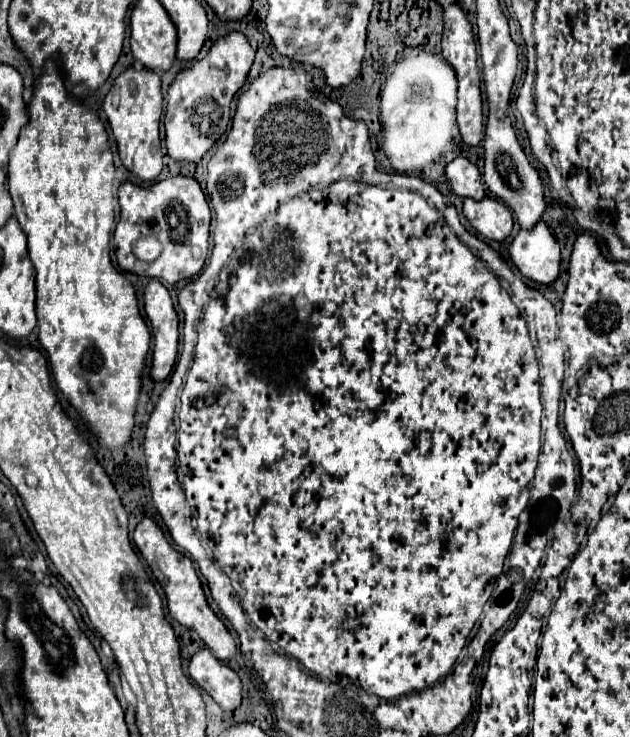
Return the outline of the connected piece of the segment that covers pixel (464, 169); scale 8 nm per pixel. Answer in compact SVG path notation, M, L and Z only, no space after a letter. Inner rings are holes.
M456 157L446 165L446 177L452 185L452 191L460 197L472 197L476 201L486 197L486 187L482 183L482 175L474 163L466 157Z

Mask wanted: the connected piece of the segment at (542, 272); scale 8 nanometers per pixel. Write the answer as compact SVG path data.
M544 221L532 233L520 231L514 237L510 257L518 271L534 283L552 285L560 275L560 245Z

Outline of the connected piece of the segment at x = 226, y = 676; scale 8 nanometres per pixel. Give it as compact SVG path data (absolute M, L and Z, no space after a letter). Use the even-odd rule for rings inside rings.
M198 651L190 659L188 673L192 681L202 687L224 711L234 711L236 707L240 707L240 677L220 659L216 659L212 651Z

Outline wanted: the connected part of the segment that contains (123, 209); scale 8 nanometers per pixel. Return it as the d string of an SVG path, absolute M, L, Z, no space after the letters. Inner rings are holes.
M174 177L158 181L150 187L134 183L122 183L118 189L120 221L114 231L116 261L122 271L160 279L166 283L178 283L192 279L200 273L208 255L208 231L210 231L210 209L206 195L192 177ZM144 235L156 235L164 245L162 255L152 261L138 261L132 253L134 243Z

